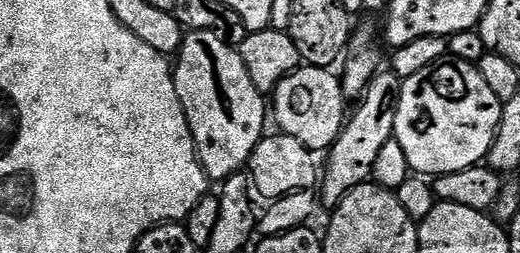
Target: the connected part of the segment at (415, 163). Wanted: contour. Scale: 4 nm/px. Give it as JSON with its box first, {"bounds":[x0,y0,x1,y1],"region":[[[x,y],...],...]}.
{"bounds":[394,58,503,178],"region":[[[443,58],[432,62],[432,66],[427,66],[424,70],[420,70],[420,74],[412,74],[412,78],[403,80],[402,92],[398,95],[398,109],[396,110],[396,122],[394,123],[394,139],[398,140],[400,147],[403,148],[405,156],[408,158],[408,166],[410,167],[411,173],[417,174],[422,178],[433,178],[435,176],[443,176],[444,174],[452,174],[456,170],[468,170],[474,164],[483,163],[490,152],[490,147],[496,138],[498,127],[502,121],[502,105],[503,101],[498,100],[496,94],[492,94],[492,89],[484,83],[484,78],[480,78],[478,67],[463,60]]]}

